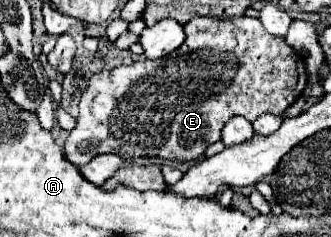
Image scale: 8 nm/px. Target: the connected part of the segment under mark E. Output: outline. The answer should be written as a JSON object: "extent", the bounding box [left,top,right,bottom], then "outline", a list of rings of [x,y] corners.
{"extent":[65,16,305,166],"outline":[[[197,16],[193,18],[189,24],[183,26],[185,28],[185,42],[181,48],[177,48],[173,54],[169,54],[167,58],[161,58],[161,60],[149,60],[149,58],[141,58],[137,60],[135,64],[131,66],[117,66],[113,70],[101,70],[101,72],[95,72],[85,88],[85,92],[81,94],[81,100],[79,100],[79,118],[77,118],[77,126],[71,130],[67,142],[65,142],[65,158],[75,164],[75,166],[83,166],[87,164],[91,158],[99,156],[99,154],[105,154],[105,152],[111,152],[111,154],[117,154],[121,156],[123,160],[133,160],[133,158],[139,158],[139,156],[145,156],[145,158],[163,158],[163,160],[171,160],[171,162],[191,162],[191,160],[197,160],[199,156],[203,156],[203,152],[207,150],[209,144],[221,140],[221,130],[225,126],[225,122],[233,116],[245,116],[249,122],[253,122],[259,114],[283,114],[285,108],[289,108],[303,92],[305,88],[305,62],[301,58],[301,54],[297,50],[293,50],[291,46],[287,46],[287,42],[283,38],[277,38],[277,36],[271,36],[267,30],[263,30],[261,22],[257,18],[249,18],[249,16],[239,16],[239,18],[233,18],[233,20],[219,20],[219,18],[207,18],[207,16]]]}

